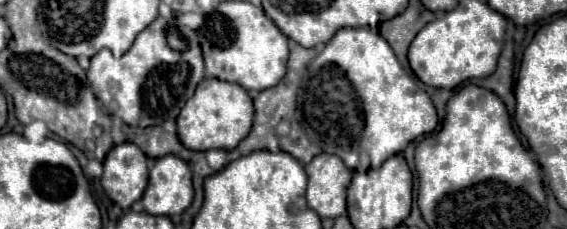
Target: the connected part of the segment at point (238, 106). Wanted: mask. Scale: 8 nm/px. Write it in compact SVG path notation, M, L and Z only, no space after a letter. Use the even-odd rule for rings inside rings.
M217 78L203 80L193 98L181 108L177 116L177 132L179 140L189 150L211 150L223 148L233 150L239 146L243 138L251 132L253 126L253 102L243 86L233 82L223 82Z

